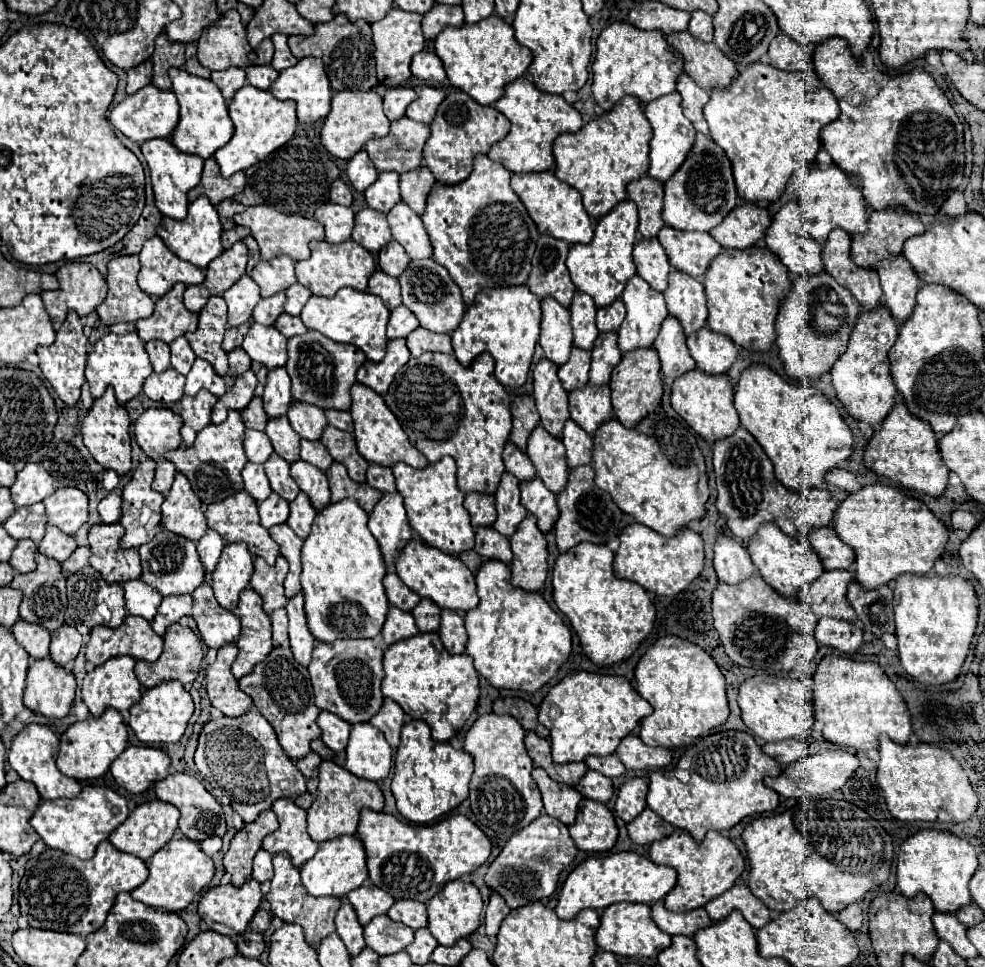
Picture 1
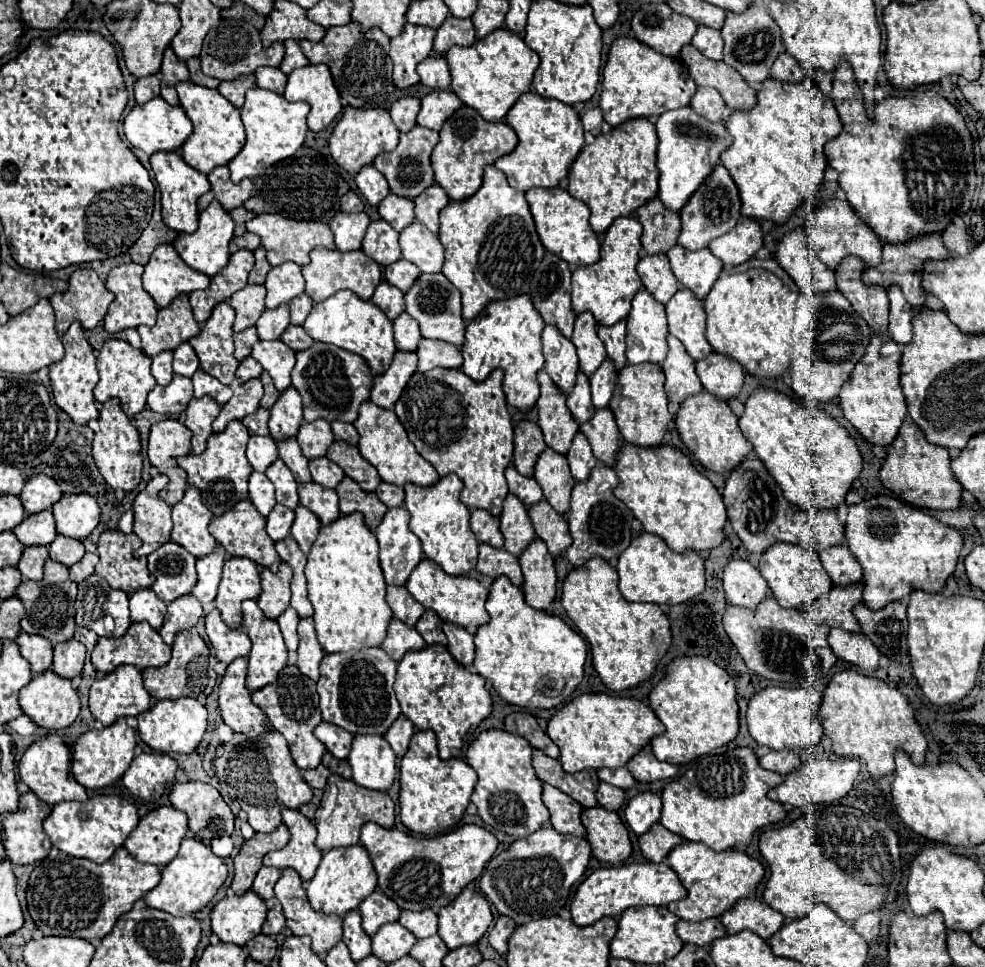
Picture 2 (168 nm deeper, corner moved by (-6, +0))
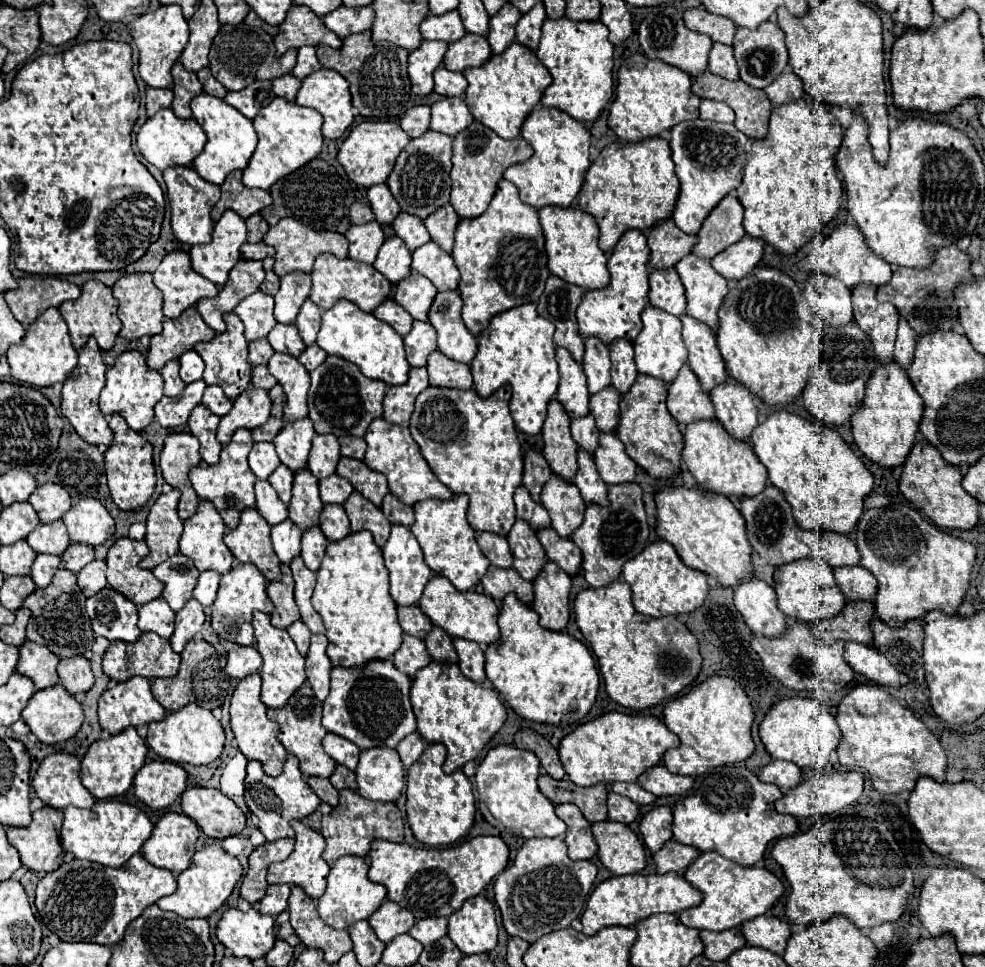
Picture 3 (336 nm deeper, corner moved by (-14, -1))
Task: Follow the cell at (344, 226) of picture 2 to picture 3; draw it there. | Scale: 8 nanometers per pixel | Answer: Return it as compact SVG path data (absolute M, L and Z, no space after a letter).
M376 220L362 226L350 226L350 230L346 232L346 238L350 242L348 258L364 264L374 264L376 254L384 244L382 226Z

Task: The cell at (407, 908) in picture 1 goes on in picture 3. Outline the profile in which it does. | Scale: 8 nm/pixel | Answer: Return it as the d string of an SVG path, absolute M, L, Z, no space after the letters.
M424 918L424 920L416 922L408 934L412 938L416 938L420 944L428 946L434 940L440 940L446 934L446 928L448 928L446 918Z

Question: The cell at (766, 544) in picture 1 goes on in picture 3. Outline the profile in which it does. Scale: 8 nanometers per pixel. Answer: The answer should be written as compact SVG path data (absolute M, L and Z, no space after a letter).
M812 558L796 560L776 568L774 590L778 594L778 608L788 618L796 618L800 622L810 622L810 624L838 616L846 604L844 594L836 586L832 568L828 568L828 564L824 564L822 560L812 560Z

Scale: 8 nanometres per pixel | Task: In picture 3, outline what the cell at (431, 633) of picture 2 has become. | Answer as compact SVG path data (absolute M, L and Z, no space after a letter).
M434 626L424 642L426 642L426 650L432 662L456 662L458 656L452 646L452 638L442 628Z

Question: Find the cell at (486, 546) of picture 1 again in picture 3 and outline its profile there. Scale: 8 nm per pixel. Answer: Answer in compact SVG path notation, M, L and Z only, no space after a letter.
M490 566L486 576L482 578L482 586L484 586L484 592L496 602L502 602L504 596L508 596L508 594L516 594L516 598L522 604L532 606L532 600L534 600L532 584L528 584L526 580L520 580L520 578L522 576L516 570L504 570L504 568Z

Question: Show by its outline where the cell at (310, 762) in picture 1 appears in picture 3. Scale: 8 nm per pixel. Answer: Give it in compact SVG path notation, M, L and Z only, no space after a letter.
M308 778L306 782L310 784L310 788L316 792L316 796L318 796L322 802L330 804L332 808L338 804L338 790L330 784L328 778Z

